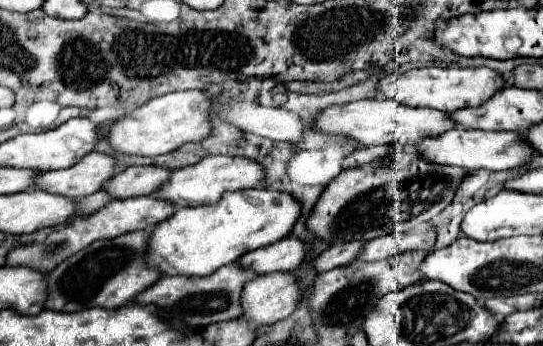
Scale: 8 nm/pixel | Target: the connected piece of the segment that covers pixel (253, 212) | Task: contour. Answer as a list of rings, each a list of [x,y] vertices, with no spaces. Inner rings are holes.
[[[250,188],[226,192],[218,204],[178,208],[172,218],[166,218],[150,230],[150,266],[158,266],[166,276],[208,276],[220,266],[236,262],[242,254],[274,244],[286,238],[300,216],[300,202],[292,194],[282,194],[266,188]]]

